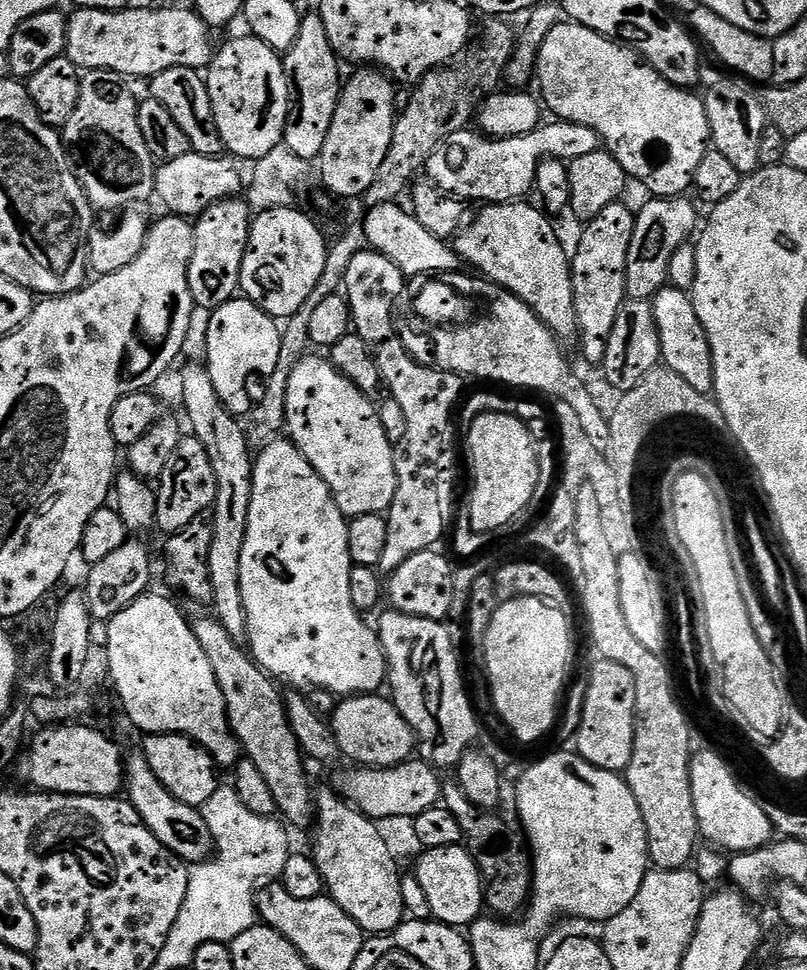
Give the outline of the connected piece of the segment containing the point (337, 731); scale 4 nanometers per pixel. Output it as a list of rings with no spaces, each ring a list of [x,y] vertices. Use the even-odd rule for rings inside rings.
[[[365,694],[341,699],[332,711],[330,723],[338,746],[351,763],[365,768],[393,768],[413,759],[417,751],[416,735],[402,718],[391,699],[384,694]]]

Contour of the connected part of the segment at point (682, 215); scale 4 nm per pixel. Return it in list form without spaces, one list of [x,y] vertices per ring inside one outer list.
[[[687,195],[653,198],[648,205],[636,213],[634,238],[630,238],[630,254],[626,258],[627,299],[651,300],[668,284],[670,258],[693,239],[697,231],[696,208]]]

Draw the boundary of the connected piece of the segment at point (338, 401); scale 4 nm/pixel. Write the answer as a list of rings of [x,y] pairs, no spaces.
[[[308,354],[294,366],[286,386],[287,435],[314,466],[346,518],[384,514],[396,497],[394,445],[386,438],[377,405],[327,359]]]

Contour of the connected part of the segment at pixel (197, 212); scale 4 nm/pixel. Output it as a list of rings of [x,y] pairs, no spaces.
[[[189,151],[182,158],[163,161],[156,169],[155,199],[165,204],[169,213],[185,218],[201,216],[212,204],[220,200],[239,197],[242,192],[237,161],[223,156],[207,156]]]

